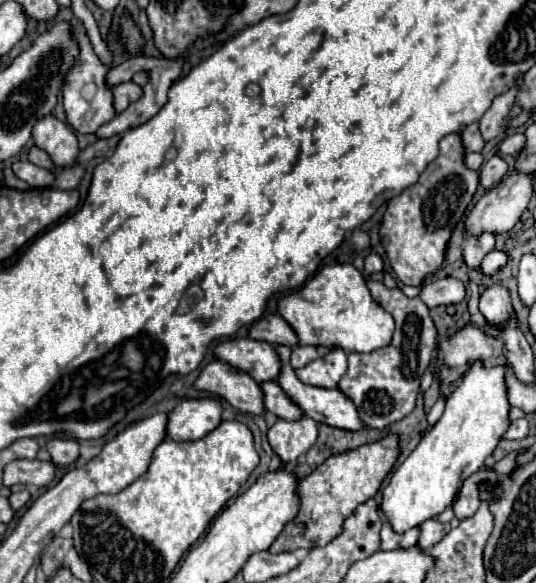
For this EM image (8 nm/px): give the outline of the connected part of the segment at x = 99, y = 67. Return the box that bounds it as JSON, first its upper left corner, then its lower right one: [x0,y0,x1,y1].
[64,23,116,133]

